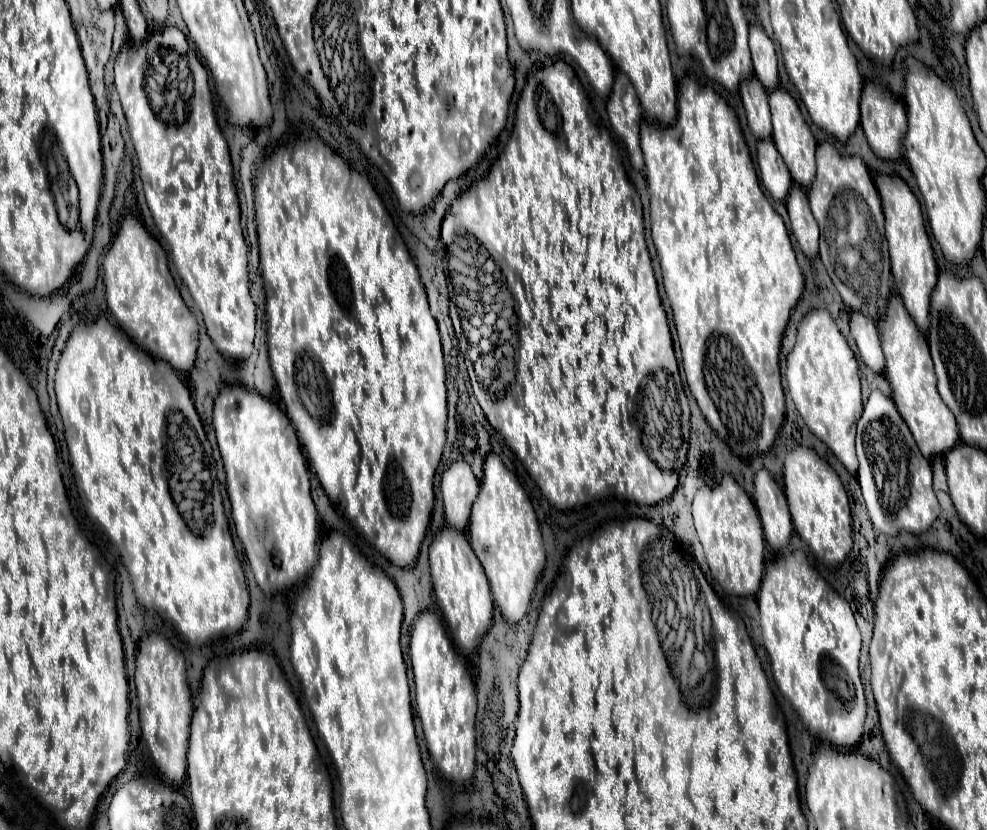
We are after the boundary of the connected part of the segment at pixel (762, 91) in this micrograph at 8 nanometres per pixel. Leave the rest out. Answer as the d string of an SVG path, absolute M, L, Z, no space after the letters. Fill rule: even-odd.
M752 76L750 80L742 80L740 96L746 108L746 118L752 134L760 140L770 138L770 108L766 88L756 76Z

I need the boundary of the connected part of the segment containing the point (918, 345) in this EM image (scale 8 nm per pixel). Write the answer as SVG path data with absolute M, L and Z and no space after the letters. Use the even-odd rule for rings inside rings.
M898 292L890 296L878 332L886 358L886 378L892 386L892 400L900 416L908 424L920 452L926 458L946 454L946 450L950 450L960 440L958 426L954 414L950 412L950 408L946 408L946 404L938 396L934 364L930 360L930 348L926 344L926 336L918 332L918 326L914 326L914 320L910 320L910 314L906 312Z

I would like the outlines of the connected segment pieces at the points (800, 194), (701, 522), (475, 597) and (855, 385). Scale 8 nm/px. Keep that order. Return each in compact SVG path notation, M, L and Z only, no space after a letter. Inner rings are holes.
M792 184L790 196L786 198L786 208L790 214L790 224L792 224L792 234L796 236L802 252L808 258L814 258L818 254L818 222L814 220L808 204L808 196L804 188L798 188Z
M722 476L722 482L714 488L700 488L694 504L694 526L704 546L704 554L710 566L712 578L722 586L726 594L752 596L758 592L764 572L764 534L754 504L740 484L730 476Z
M444 528L440 536L442 538L434 538L430 544L430 572L432 572L436 604L442 610L442 616L448 624L456 648L462 654L470 654L476 650L494 614L490 584L464 532L458 532L456 528Z
M814 308L798 324L796 346L790 350L786 360L786 382L790 396L812 434L820 438L854 474L858 468L854 430L864 408L860 368L854 352L828 310Z

